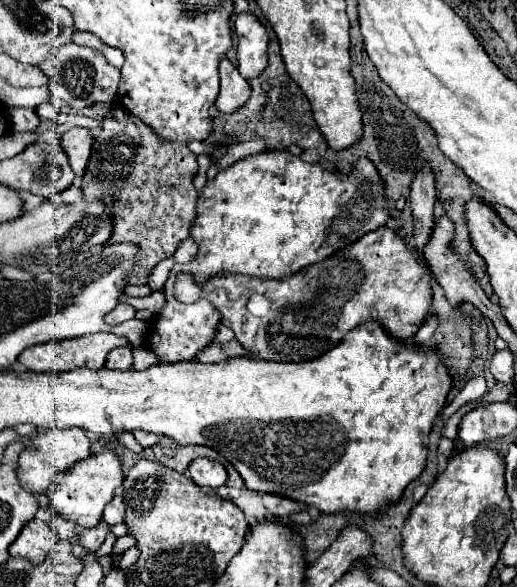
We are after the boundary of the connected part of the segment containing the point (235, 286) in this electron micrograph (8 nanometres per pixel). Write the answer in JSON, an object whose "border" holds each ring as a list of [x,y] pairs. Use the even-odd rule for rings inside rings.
{"border":[[[379,227],[331,259],[327,257],[283,279],[253,279],[223,271],[201,285],[191,275],[181,273],[175,281],[175,299],[181,303],[195,303],[199,299],[211,301],[221,311],[223,325],[235,333],[251,357],[297,363],[321,357],[325,345],[335,347],[341,335],[367,321],[379,321],[391,337],[409,341],[431,307],[431,279],[433,273],[429,265],[419,265],[419,261],[411,257],[411,247],[405,245],[405,239],[389,227]],[[253,293],[261,293],[271,301],[267,315],[255,317],[247,311],[245,305]]]}

